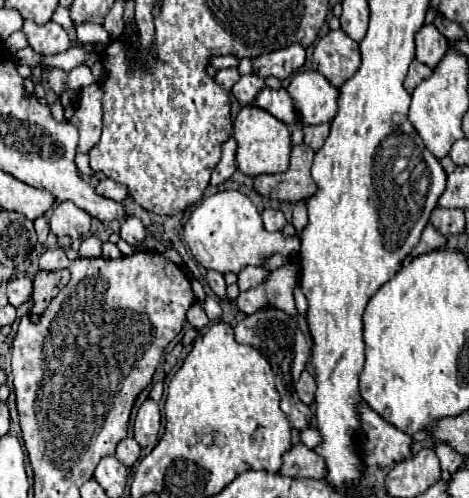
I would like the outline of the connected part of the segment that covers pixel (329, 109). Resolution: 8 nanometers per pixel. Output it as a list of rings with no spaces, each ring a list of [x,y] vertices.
[[[317,71],[297,73],[291,79],[287,91],[293,97],[299,121],[303,125],[327,123],[337,115],[339,89]]]

